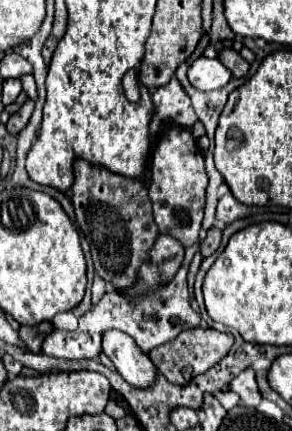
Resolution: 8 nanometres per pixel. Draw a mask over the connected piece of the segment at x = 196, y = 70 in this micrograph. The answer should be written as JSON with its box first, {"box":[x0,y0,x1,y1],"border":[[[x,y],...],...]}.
{"box":[187,57,231,91],"border":[[[199,57],[191,63],[187,71],[189,83],[199,91],[213,91],[231,81],[231,73],[219,59],[207,59]]]}

